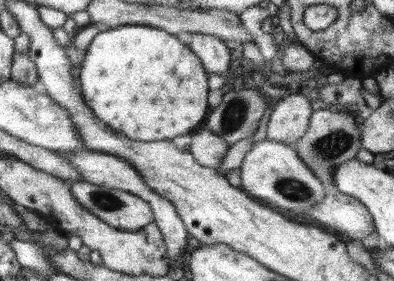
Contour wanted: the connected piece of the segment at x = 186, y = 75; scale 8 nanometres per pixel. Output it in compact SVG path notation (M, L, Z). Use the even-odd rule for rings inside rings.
M133 24L95 35L79 73L83 99L95 117L129 139L146 142L172 140L206 119L208 77L199 57L176 35Z

